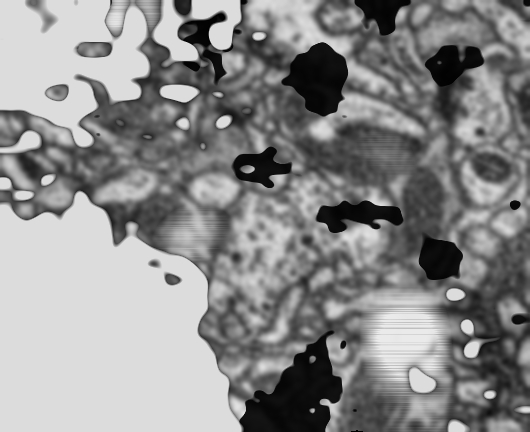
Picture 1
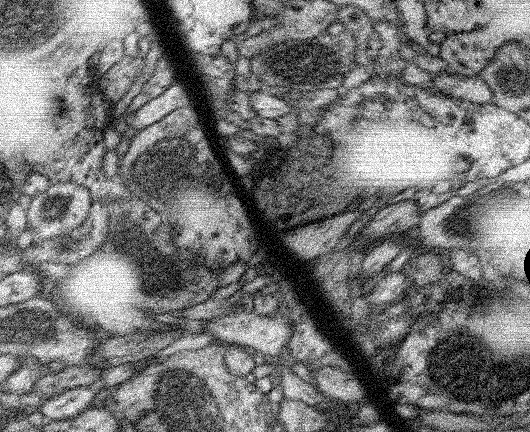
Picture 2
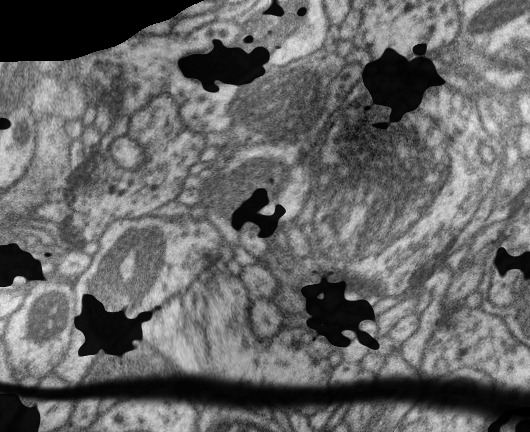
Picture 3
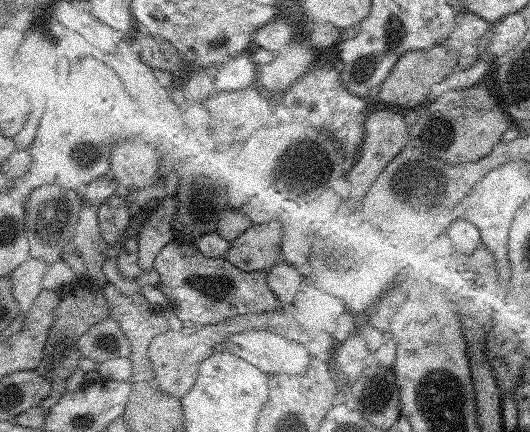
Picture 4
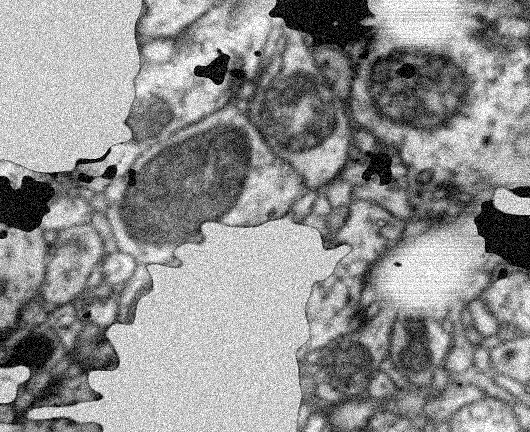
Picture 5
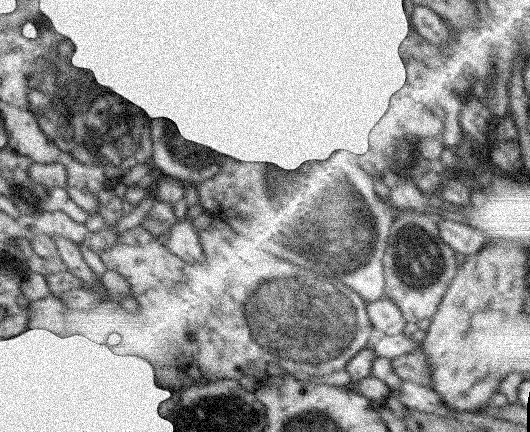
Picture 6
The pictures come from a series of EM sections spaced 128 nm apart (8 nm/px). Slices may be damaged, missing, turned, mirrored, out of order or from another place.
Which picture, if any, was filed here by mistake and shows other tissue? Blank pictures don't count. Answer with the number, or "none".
4

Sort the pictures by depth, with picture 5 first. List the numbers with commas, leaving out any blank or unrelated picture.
5, 6, 3, 1, 2

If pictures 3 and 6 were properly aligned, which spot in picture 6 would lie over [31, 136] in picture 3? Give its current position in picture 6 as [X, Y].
[415, 23]

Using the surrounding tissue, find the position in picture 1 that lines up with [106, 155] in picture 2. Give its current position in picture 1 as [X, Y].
[431, 127]

